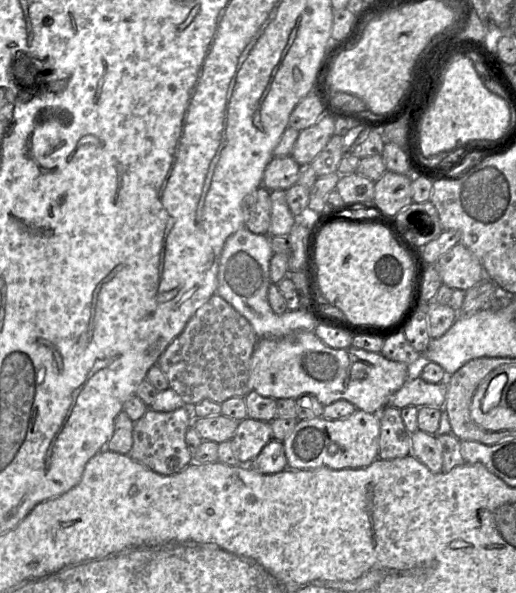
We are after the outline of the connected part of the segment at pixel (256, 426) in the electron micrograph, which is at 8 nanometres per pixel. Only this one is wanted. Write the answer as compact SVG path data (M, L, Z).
M249 417L241 420L231 439L239 465L250 464L272 438L271 422Z

